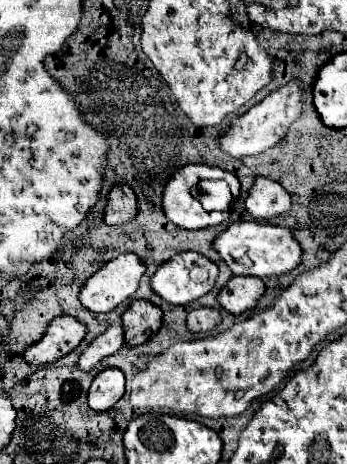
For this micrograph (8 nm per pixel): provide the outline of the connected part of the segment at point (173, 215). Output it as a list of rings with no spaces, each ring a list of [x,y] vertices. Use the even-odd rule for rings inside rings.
[[[189,164],[189,166],[183,166],[179,168],[173,178],[169,180],[165,192],[163,192],[163,210],[167,214],[167,218],[177,224],[179,228],[187,228],[187,230],[199,230],[199,228],[211,228],[211,226],[219,226],[221,222],[227,222],[229,220],[229,212],[207,212],[203,210],[199,198],[195,198],[191,194],[191,188],[197,186],[201,180],[219,180],[223,178],[229,186],[231,186],[231,194],[233,198],[237,200],[239,198],[239,192],[241,192],[241,184],[239,184],[239,178],[227,170],[221,170],[221,168],[209,168],[205,164]]]

